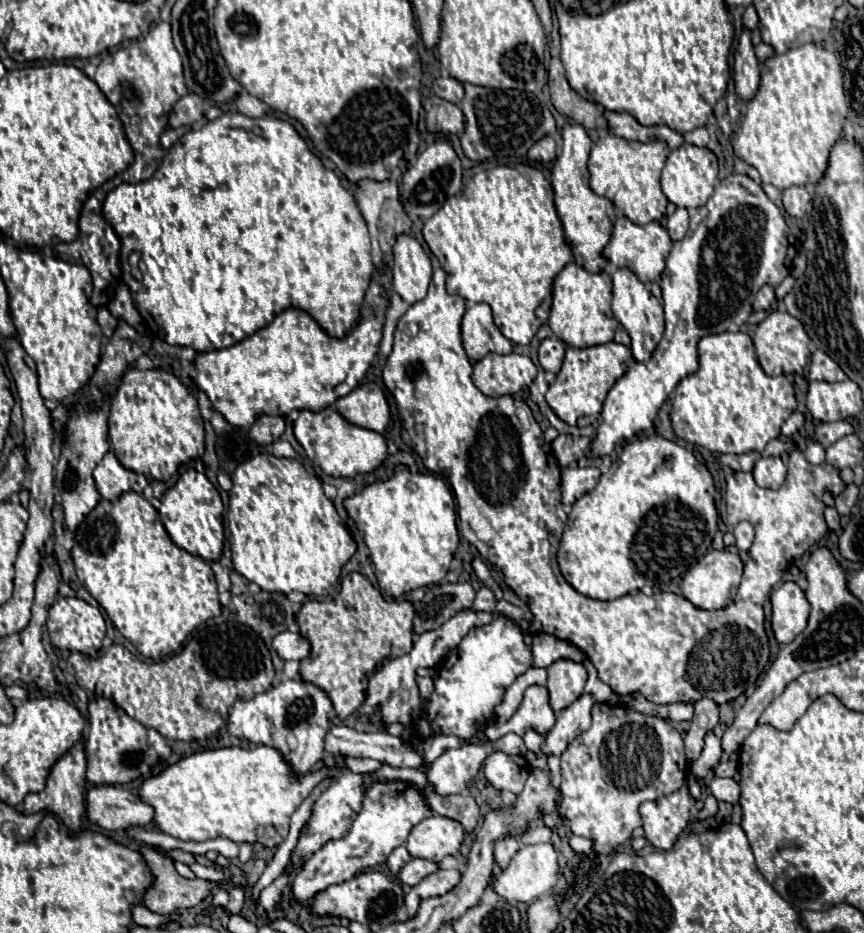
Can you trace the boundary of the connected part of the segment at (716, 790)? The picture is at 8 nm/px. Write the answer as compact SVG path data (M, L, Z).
M714 778L710 784L712 794L716 796L716 800L724 800L724 802L738 802L740 796L740 788L732 778Z

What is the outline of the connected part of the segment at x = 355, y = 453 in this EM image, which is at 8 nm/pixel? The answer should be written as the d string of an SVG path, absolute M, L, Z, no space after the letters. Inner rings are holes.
M324 408L322 412L300 410L300 416L294 422L294 436L306 452L314 446L314 462L334 478L352 478L356 474L372 472L382 466L388 456L382 434L346 422L334 408Z

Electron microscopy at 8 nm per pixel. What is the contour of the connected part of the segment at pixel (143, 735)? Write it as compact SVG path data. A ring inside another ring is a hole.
M94 698L90 702L90 730L86 734L86 754L90 784L126 784L138 776L150 776L152 768L166 762L170 746L152 728L144 728L110 700Z

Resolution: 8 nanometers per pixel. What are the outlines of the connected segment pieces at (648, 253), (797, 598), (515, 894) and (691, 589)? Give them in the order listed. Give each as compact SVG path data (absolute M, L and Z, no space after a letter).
M620 214L616 220L616 226L614 226L614 232L612 232L612 240L604 248L604 256L608 258L608 262L612 266L628 268L638 276L638 280L642 284L650 284L650 282L658 280L660 274L664 272L664 264L670 254L670 248L672 248L672 240L668 236L668 230L662 228L658 222L638 226Z
M782 582L770 596L772 630L780 644L792 642L808 622L810 604L804 590L796 582Z
M546 842L546 844L536 844L536 846L522 846L516 856L512 858L510 866L506 870L500 872L500 876L494 878L494 890L500 898L512 902L526 902L530 904L532 900L536 900L538 896L550 892L556 882L558 882L558 872L560 872L560 866L558 866L558 850Z
M710 550L706 552L706 556L702 558L702 562L698 562L684 578L682 578L682 594L698 608L704 610L720 610L726 608L732 600L732 596L738 590L738 584L742 580L742 560L738 554L732 554L728 550Z

